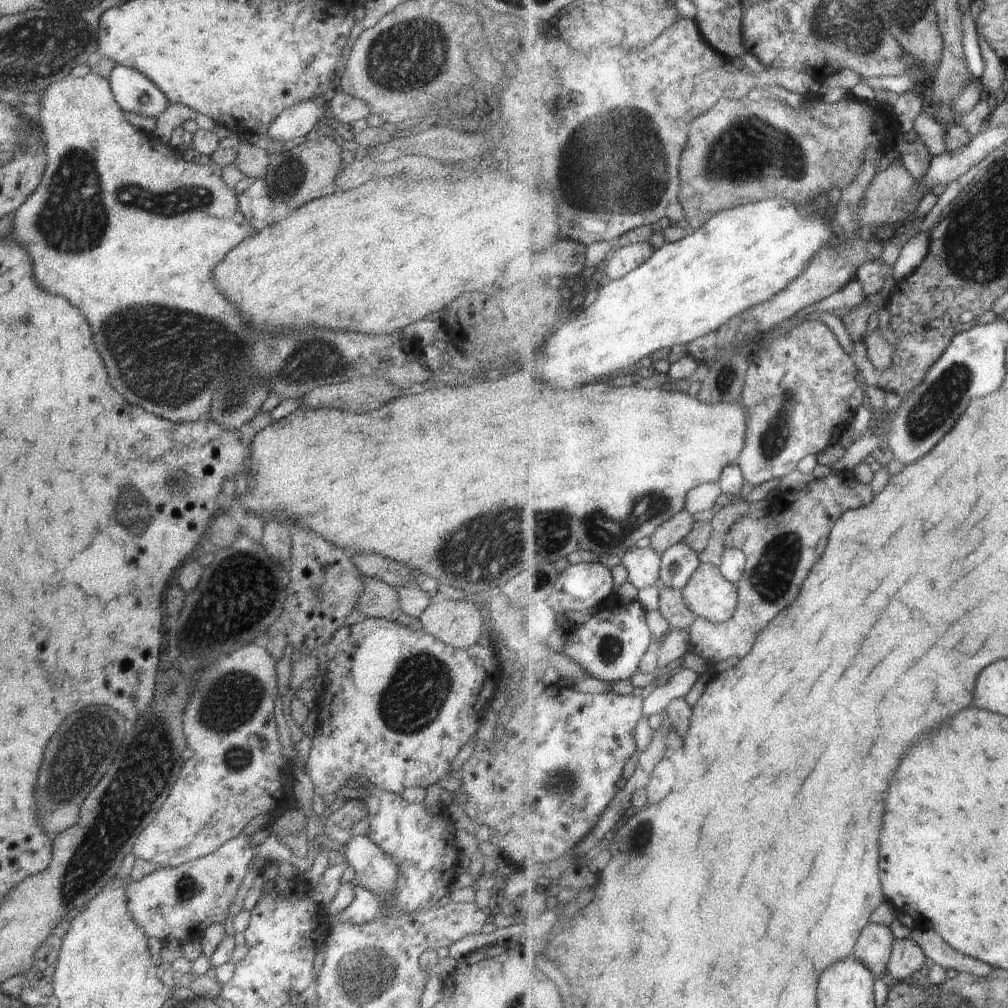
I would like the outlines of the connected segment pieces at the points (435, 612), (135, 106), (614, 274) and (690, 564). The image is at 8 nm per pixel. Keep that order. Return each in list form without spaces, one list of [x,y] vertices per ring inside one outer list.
[[[440,598],[430,603],[430,606],[419,616],[423,630],[457,649],[469,649],[485,637],[478,606],[470,601]]]
[[[116,65],[109,77],[115,101],[125,112],[134,112],[157,120],[170,105],[167,96],[139,70]]]
[[[650,241],[627,244],[614,251],[600,275],[604,279],[620,280],[648,262],[656,252]]]
[[[683,541],[670,547],[663,554],[663,584],[685,590],[693,574],[704,562],[700,553]]]

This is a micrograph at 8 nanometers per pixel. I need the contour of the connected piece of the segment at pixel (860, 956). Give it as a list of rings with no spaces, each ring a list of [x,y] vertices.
[[[872,923],[856,945],[854,956],[873,972],[877,982],[889,976],[895,940],[891,927]]]

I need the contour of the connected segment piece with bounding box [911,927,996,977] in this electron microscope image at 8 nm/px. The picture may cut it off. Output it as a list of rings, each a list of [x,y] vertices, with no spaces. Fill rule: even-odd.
[[[915,927],[911,936],[925,948],[926,954],[932,960],[947,969],[953,968],[959,973],[970,973],[981,977],[990,976],[996,970],[991,964],[956,950],[934,929],[924,930]]]

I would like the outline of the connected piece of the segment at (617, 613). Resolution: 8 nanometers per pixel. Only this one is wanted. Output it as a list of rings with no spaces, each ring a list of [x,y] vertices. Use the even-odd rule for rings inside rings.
[[[612,596],[595,618],[578,627],[572,626],[567,635],[560,636],[556,640],[558,646],[554,644],[552,650],[566,648],[566,655],[582,664],[590,677],[609,684],[630,680],[634,674],[640,672],[642,659],[656,640],[648,626],[646,612],[647,609],[639,598],[624,605],[618,596]]]

